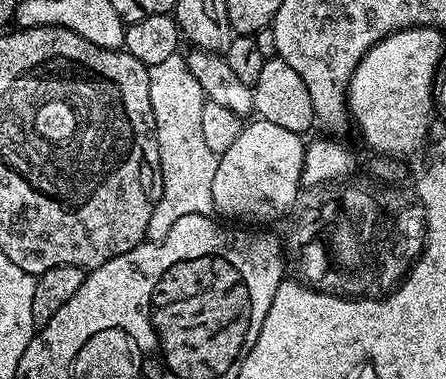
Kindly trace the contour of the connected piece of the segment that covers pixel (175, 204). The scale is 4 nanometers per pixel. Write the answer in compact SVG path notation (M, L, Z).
M180 52L171 55L171 59L163 59L163 63L149 66L149 82L151 83L151 109L155 111L155 127L157 128L157 142L159 143L159 159L161 160L161 174L163 175L163 195L159 203L153 206L151 223L145 232L151 241L161 241L175 227L175 223L183 215L192 213L214 212L212 203L212 183L216 171L218 154L207 147L203 140L202 120L203 107L207 100L203 87L199 87L199 79L191 75L184 56Z

